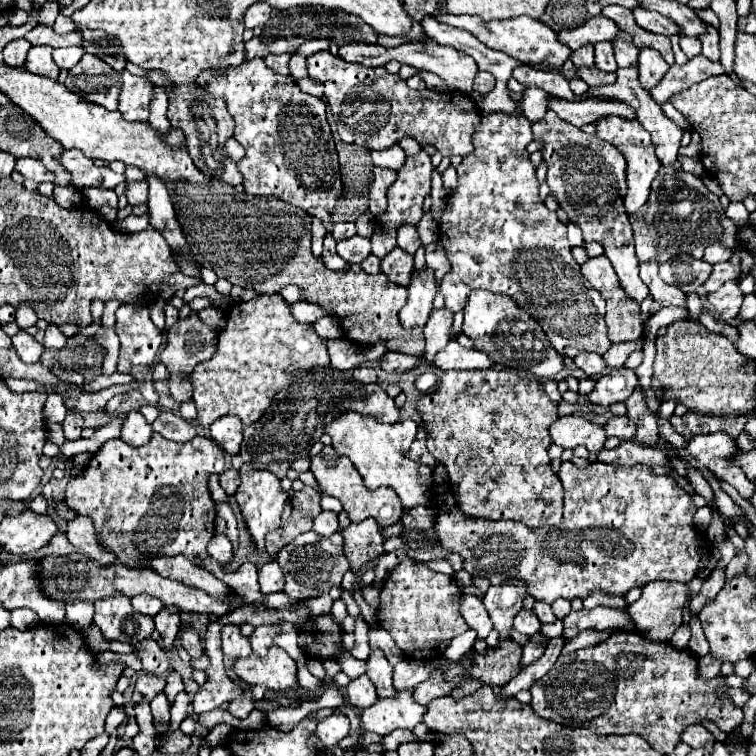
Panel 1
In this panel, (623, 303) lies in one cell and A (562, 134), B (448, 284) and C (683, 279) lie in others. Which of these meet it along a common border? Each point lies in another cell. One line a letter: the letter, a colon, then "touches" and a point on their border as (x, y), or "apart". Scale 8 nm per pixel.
A: touches (619, 280)
B: touches (602, 299)
C: apart

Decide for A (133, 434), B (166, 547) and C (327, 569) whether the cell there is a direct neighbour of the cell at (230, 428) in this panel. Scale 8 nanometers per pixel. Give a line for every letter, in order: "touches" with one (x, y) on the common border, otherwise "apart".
A: apart
B: touches (216, 442)
C: apart

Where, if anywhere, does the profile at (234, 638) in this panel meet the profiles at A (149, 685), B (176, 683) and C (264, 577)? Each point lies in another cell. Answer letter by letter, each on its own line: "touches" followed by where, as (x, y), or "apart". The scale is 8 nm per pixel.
A: apart
B: apart
C: apart

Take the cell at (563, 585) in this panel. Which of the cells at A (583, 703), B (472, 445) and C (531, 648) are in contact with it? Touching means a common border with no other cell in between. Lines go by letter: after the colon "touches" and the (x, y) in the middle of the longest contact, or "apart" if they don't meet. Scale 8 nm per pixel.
A: apart
B: touches (514, 520)
C: apart

